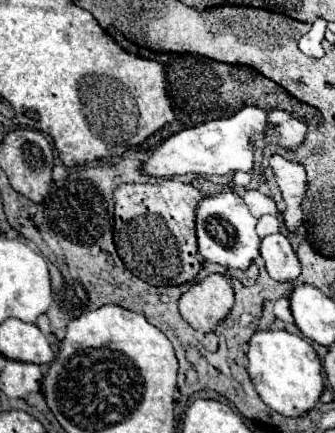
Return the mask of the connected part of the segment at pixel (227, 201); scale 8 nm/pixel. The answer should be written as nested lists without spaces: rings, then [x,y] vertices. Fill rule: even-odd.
[[[224,191],[216,197],[206,197],[204,201],[200,201],[196,211],[196,233],[200,255],[228,269],[248,269],[250,263],[260,255],[256,217],[248,211],[244,199],[234,191]]]

